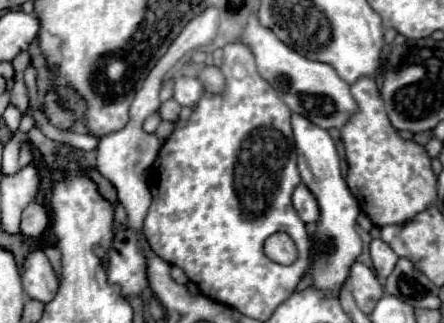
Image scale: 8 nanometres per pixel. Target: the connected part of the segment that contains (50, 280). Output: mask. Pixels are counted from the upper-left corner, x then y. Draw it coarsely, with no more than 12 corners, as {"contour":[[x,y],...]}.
{"contour":[[42,250],[24,260],[22,284],[48,304],[58,278]]}

